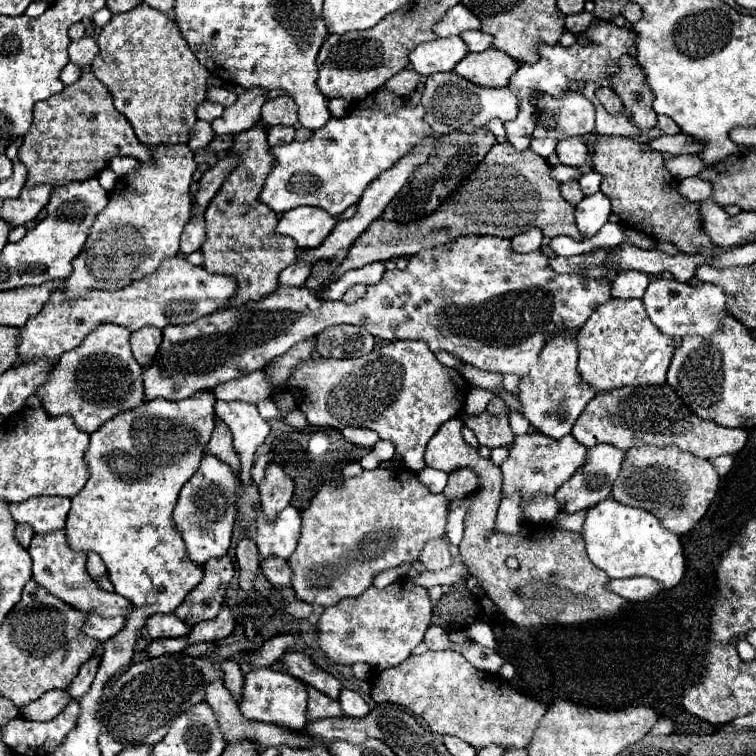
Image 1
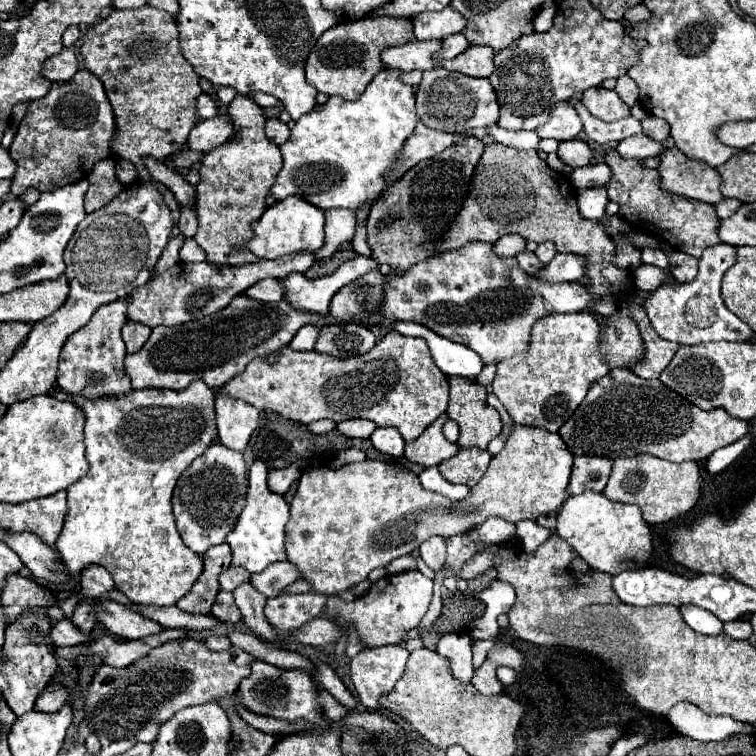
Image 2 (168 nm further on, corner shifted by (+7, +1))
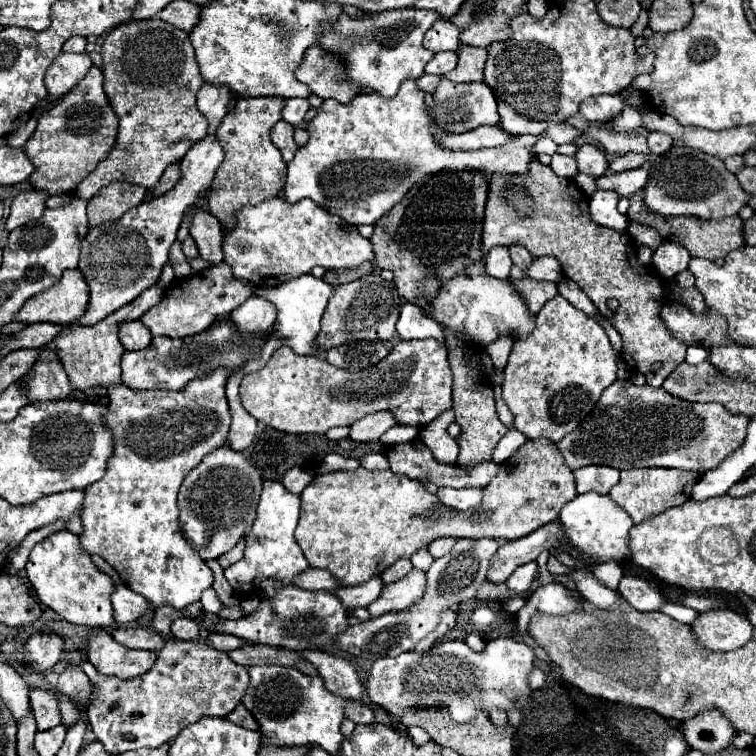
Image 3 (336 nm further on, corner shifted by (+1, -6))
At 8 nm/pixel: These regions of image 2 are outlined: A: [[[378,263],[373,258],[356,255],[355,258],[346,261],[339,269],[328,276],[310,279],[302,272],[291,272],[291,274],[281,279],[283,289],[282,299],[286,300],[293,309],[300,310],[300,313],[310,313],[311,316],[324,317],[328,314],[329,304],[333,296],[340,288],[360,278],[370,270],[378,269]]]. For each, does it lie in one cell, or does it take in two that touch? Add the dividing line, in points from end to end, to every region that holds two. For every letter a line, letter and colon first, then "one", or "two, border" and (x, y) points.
A: one

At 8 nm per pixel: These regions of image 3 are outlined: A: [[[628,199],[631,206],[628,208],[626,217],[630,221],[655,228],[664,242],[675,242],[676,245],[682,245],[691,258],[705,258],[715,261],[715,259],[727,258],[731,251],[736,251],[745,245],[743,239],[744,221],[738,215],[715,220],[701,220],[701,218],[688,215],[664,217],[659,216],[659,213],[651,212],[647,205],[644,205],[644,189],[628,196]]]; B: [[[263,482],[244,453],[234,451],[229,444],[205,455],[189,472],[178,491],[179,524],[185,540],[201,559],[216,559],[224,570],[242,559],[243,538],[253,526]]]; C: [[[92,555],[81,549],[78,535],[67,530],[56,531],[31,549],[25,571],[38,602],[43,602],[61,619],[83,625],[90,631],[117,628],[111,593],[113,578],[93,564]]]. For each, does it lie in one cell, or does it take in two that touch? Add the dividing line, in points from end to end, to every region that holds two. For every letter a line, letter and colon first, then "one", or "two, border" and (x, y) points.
A: one
B: two, border (242, 539), (233, 548), (227, 550), (216, 559)
C: one

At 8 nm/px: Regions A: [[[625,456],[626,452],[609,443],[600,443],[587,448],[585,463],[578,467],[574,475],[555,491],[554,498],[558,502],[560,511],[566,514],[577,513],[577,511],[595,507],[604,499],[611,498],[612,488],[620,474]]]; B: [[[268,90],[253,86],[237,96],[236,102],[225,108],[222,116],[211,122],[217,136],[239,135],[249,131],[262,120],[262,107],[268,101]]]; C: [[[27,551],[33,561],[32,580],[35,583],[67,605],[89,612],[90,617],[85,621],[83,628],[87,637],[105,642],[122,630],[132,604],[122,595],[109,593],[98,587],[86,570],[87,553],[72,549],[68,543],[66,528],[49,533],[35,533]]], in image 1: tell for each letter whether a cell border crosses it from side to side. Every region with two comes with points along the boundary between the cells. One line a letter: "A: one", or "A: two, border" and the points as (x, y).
A: one
B: one
C: two, border (90, 614), (95, 612), (103, 616), (116, 614), (126, 616)

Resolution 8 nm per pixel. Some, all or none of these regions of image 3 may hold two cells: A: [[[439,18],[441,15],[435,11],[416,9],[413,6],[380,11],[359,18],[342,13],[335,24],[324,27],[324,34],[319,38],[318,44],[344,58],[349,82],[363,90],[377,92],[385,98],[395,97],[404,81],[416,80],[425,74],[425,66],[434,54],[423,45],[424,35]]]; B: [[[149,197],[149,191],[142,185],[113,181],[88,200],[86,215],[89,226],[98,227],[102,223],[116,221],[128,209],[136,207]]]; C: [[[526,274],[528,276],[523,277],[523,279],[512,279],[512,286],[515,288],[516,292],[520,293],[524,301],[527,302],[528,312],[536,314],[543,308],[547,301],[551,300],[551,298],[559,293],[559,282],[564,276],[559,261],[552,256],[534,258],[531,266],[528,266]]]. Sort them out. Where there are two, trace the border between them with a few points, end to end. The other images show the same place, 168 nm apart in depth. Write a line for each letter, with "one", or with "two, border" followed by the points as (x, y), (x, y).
A: one
B: one
C: two, border (527, 276), (536, 280), (553, 281), (558, 284)

